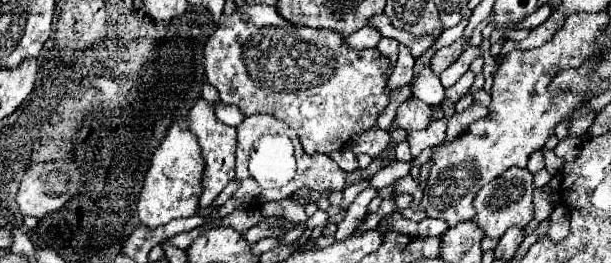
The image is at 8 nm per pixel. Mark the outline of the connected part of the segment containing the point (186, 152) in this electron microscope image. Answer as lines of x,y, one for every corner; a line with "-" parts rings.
185,118
173,122
161,146
155,150
151,166
145,174
143,192
137,206
141,224
147,228
157,228
167,224
169,220
193,216
199,208
199,194
203,192
203,168
205,160
201,156
201,146
197,142
197,136
189,130
189,122

